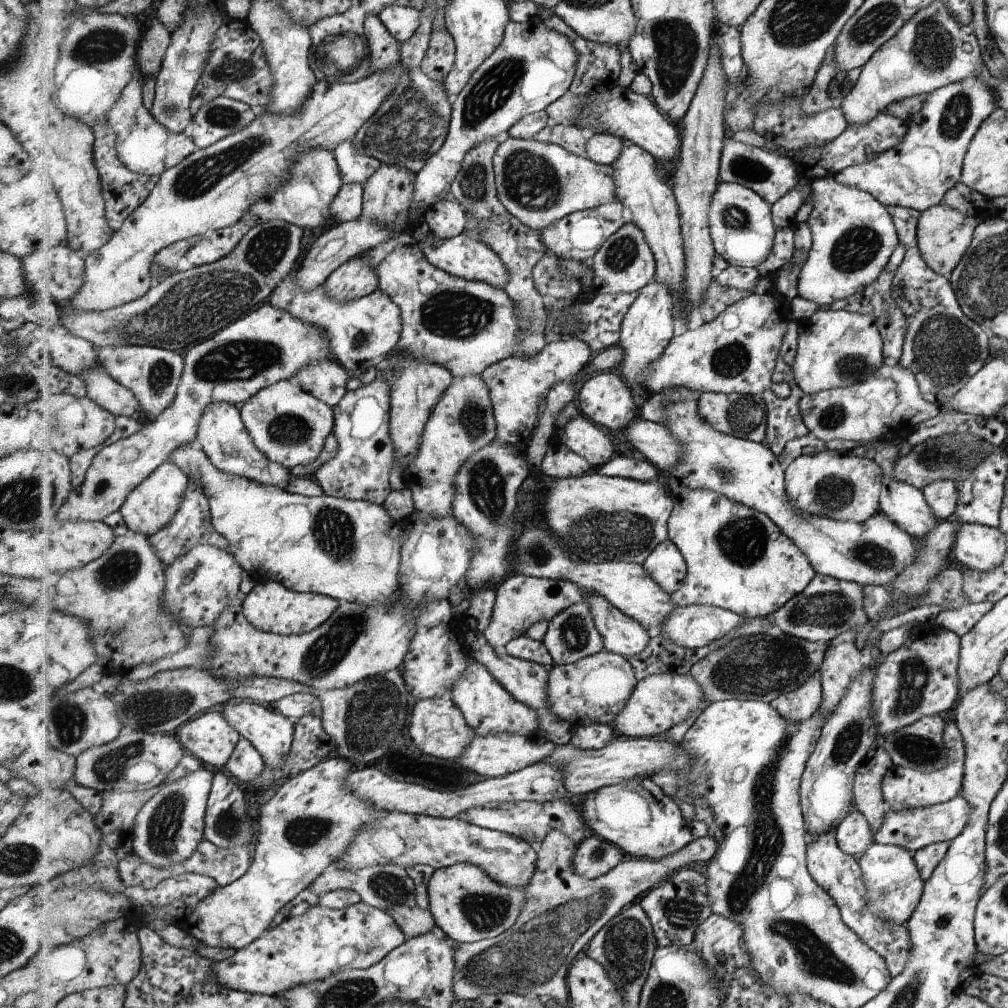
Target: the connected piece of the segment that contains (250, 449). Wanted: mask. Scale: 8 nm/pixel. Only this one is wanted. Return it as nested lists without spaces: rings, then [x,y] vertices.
[[[217,402],[217,404],[209,406],[205,410],[205,414],[201,416],[197,439],[201,442],[201,446],[209,458],[213,460],[213,464],[227,474],[237,474],[243,478],[255,480],[259,484],[267,484],[267,486],[273,484],[273,486],[283,489],[287,488],[287,484],[291,482],[293,477],[291,469],[269,460],[269,457],[265,456],[260,448],[257,448],[253,437],[249,434],[249,429],[245,426],[240,406],[229,404],[229,402]]]

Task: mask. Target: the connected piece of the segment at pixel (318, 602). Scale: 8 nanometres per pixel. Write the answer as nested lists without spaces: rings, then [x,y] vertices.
[[[277,581],[257,583],[245,598],[243,612],[247,620],[263,632],[279,635],[300,635],[311,632],[324,622],[341,606],[339,600],[313,592],[299,592],[285,588]]]

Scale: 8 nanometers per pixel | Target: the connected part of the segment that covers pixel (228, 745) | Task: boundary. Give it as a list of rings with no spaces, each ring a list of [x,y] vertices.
[[[221,710],[201,713],[179,727],[175,735],[188,754],[215,770],[227,766],[241,738]]]

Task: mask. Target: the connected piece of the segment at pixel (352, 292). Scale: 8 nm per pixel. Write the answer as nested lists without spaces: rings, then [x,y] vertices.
[[[362,256],[352,258],[349,262],[342,264],[332,275],[326,280],[325,290],[331,298],[335,297],[339,302],[347,302],[347,300],[360,299],[369,296],[379,289],[379,278],[375,274],[375,270],[369,266],[369,262]]]

